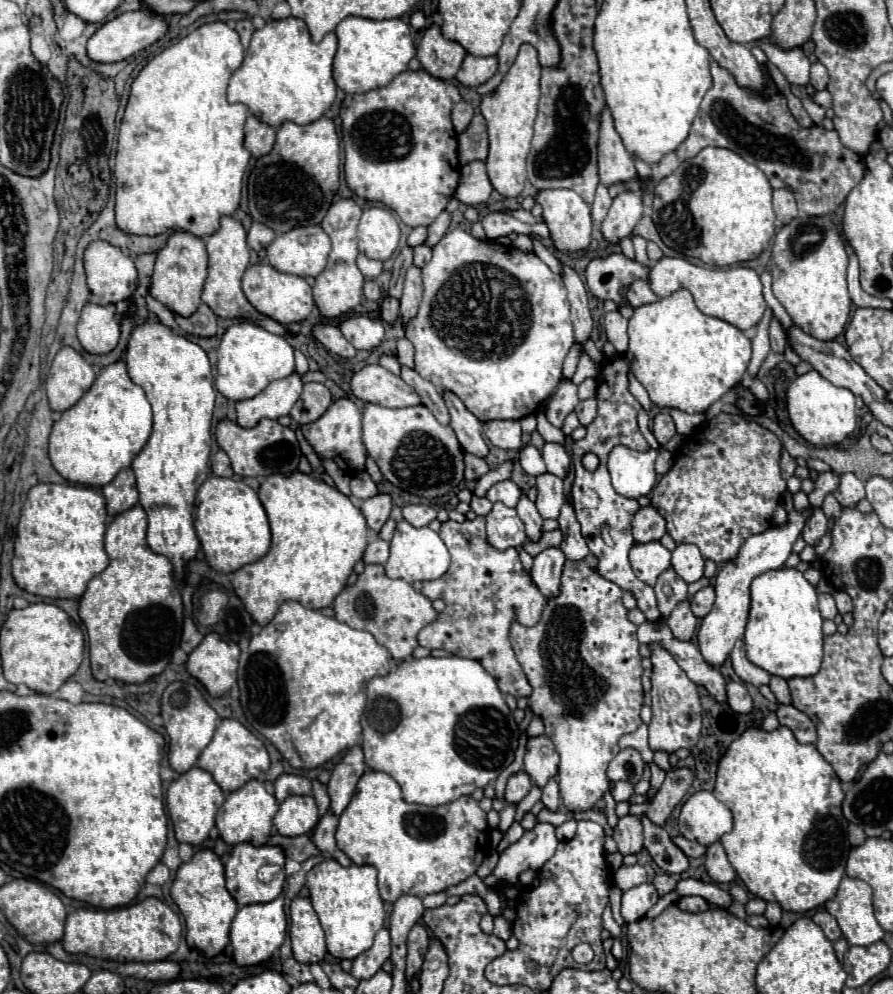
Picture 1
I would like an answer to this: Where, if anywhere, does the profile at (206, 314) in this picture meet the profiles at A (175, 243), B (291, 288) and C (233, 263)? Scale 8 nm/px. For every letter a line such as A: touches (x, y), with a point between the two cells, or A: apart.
A: touches (188, 315)
B: apart
C: touches (209, 308)

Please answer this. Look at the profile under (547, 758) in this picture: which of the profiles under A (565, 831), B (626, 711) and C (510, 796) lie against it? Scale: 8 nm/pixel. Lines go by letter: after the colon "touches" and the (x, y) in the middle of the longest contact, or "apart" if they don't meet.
A: apart
B: touches (555, 751)
C: touches (528, 776)

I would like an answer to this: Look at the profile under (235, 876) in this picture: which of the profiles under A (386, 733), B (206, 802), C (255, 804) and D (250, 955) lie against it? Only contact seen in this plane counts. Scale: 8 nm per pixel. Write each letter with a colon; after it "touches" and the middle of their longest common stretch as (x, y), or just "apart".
A: apart
B: apart
C: touches (249, 843)
D: touches (261, 903)

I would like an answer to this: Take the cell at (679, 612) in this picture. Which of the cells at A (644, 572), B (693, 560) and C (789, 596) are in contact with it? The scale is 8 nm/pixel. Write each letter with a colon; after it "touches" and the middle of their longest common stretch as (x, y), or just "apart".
A: apart
B: apart
C: apart

